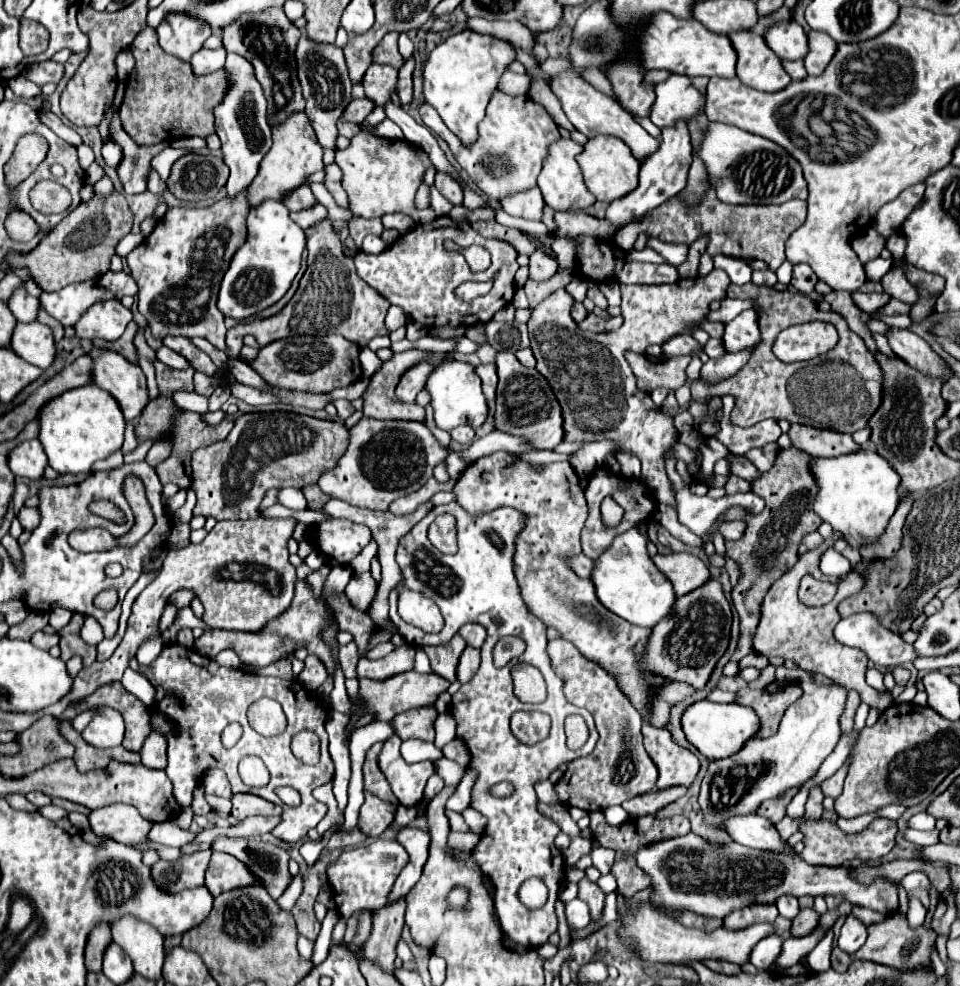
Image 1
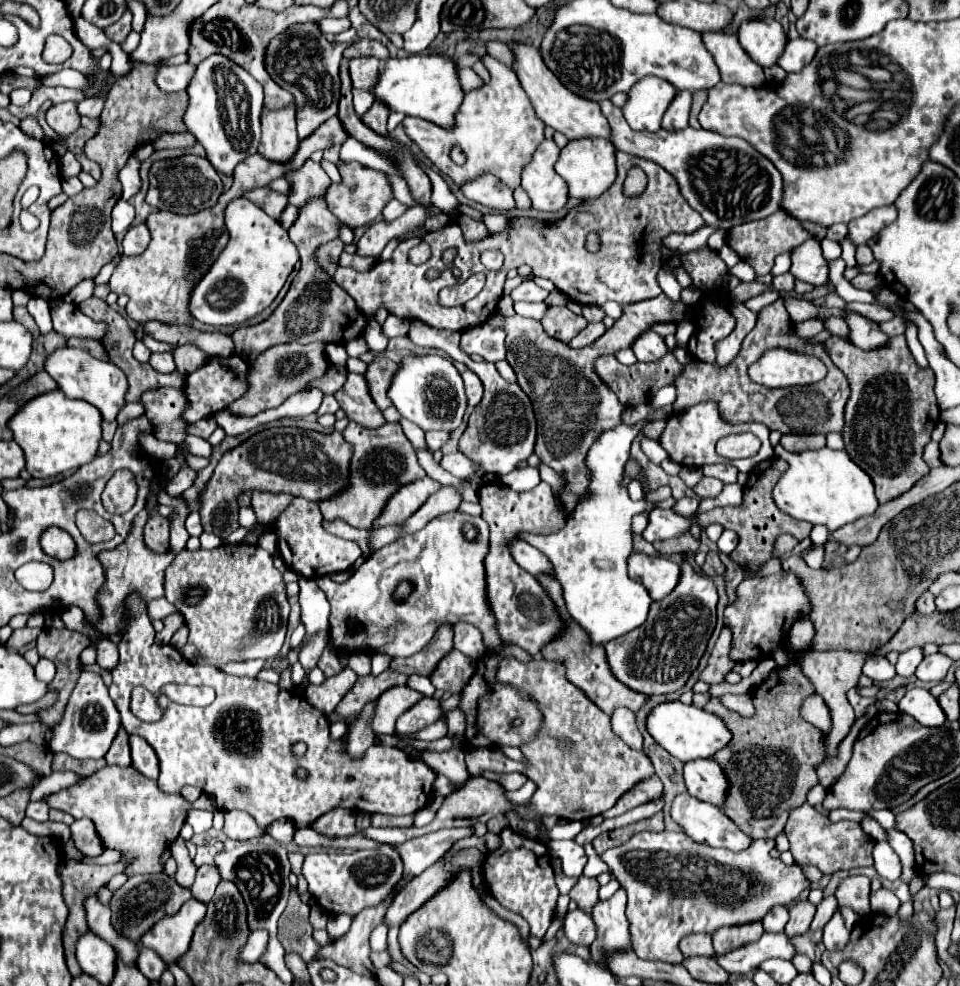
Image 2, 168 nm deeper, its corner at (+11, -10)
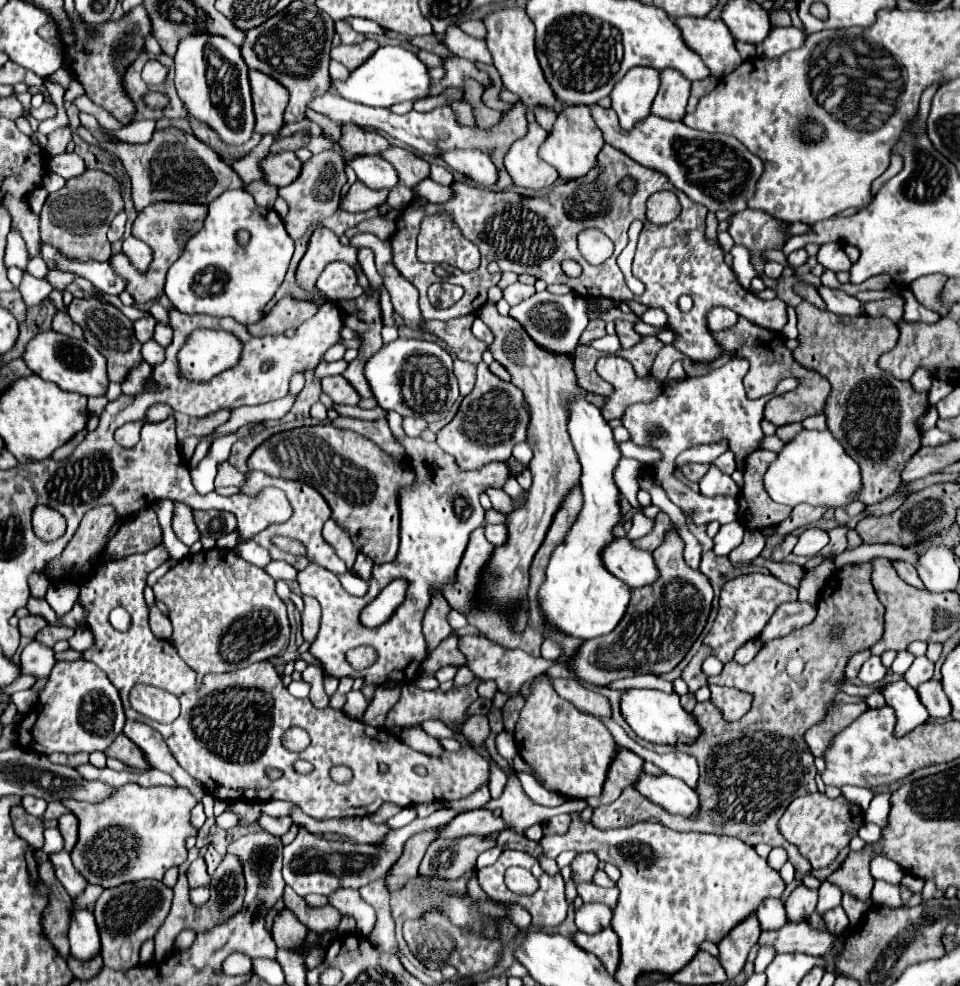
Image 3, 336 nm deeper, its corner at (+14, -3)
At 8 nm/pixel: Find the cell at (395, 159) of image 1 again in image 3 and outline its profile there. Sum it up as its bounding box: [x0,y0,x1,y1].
[340,182,388,212]

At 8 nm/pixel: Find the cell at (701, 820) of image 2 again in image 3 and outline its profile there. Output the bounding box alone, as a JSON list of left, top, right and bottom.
[632,772,698,816]

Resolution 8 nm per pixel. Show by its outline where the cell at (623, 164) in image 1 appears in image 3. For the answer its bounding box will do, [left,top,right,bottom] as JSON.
[538,106,604,180]

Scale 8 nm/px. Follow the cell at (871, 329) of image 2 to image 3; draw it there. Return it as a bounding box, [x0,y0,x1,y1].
[818,286,862,316]

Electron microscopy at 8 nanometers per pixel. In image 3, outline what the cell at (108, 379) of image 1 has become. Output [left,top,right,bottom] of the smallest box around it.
[22,330,108,396]

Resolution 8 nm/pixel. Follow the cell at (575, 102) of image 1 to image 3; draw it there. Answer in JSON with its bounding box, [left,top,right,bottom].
[482,6,564,112]

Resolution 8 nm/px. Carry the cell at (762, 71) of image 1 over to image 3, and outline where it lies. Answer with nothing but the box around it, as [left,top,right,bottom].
[674,18,742,78]

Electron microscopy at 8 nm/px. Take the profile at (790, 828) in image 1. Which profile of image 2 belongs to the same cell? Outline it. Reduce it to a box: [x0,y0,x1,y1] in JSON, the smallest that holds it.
[599,831,811,963]

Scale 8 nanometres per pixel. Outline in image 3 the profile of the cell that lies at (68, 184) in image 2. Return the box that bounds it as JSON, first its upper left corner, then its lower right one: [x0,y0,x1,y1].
[42,172,66,190]

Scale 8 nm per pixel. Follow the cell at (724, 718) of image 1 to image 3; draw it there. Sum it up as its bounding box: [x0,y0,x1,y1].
[620,688,700,746]

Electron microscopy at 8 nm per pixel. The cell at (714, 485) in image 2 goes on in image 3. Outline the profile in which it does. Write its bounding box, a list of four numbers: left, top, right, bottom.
[682,464,708,482]

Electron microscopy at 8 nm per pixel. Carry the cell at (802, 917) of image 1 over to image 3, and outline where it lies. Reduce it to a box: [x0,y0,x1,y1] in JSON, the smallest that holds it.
[784,884,818,922]

